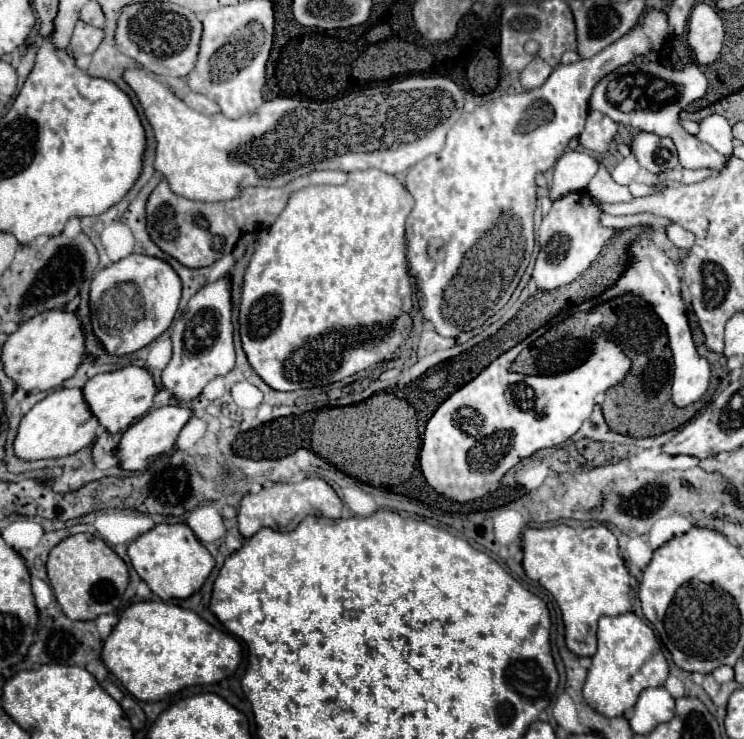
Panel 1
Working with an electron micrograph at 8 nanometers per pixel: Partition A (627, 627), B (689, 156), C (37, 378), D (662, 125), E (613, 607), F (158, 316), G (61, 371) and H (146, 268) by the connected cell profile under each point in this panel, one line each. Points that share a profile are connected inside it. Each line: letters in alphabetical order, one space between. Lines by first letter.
A
B D
C G
E
F H

